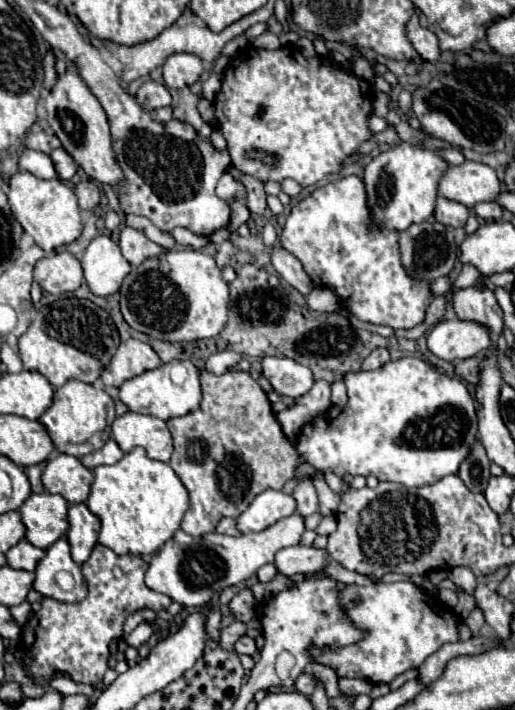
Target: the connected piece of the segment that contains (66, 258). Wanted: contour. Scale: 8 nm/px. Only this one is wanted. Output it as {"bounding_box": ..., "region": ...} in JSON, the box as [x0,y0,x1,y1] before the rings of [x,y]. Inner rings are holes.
{"bounding_box":[34,251,84,293],"region":[[[62,251],[54,257],[40,259],[34,267],[34,279],[38,279],[46,293],[68,293],[82,285],[84,273],[80,261],[72,253]]]}

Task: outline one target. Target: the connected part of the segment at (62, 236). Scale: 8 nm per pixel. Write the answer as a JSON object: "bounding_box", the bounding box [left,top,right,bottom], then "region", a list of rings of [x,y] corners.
{"bounding_box":[8,171,82,253],"region":[[[18,171],[16,175],[12,175],[8,185],[10,185],[8,203],[12,207],[14,217],[24,227],[24,231],[34,237],[36,245],[42,247],[46,253],[64,247],[80,237],[82,233],[80,207],[72,187],[62,183],[60,179],[50,179],[50,181],[38,179],[28,171]]]}

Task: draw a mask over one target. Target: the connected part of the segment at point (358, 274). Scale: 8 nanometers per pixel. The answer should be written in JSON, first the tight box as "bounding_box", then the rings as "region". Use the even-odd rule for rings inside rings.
{"bounding_box":[280,175,434,329],"region":[[[348,175],[316,189],[314,193],[304,197],[296,207],[292,207],[290,215],[286,217],[280,243],[284,249],[288,249],[300,259],[314,287],[332,289],[340,299],[340,303],[356,319],[374,325],[388,325],[392,329],[412,329],[424,321],[426,309],[434,297],[430,291],[432,281],[410,279],[410,275],[406,275],[398,249],[400,231],[386,231],[384,227],[380,229],[372,229],[372,227],[374,223],[370,219],[370,209],[366,203],[366,187],[358,175]]]}

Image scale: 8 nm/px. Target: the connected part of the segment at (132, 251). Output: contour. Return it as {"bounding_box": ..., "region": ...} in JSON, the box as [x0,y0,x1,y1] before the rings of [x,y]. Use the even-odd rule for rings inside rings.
{"bounding_box":[118,227,170,267],"region":[[[132,227],[120,229],[118,245],[120,245],[126,261],[134,267],[138,267],[142,261],[146,261],[150,257],[158,257],[158,255],[164,255],[166,251],[170,251],[170,249],[164,249],[164,247],[156,245],[154,241],[150,241],[140,229],[132,229]]]}

